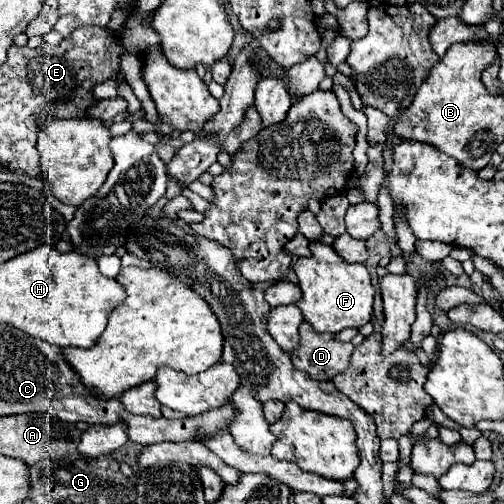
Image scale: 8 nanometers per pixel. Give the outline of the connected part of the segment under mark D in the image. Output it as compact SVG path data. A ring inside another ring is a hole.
M302 323L300 347L292 353L292 365L316 381L330 381L348 367L352 351L352 343L342 343L334 335L320 335Z

